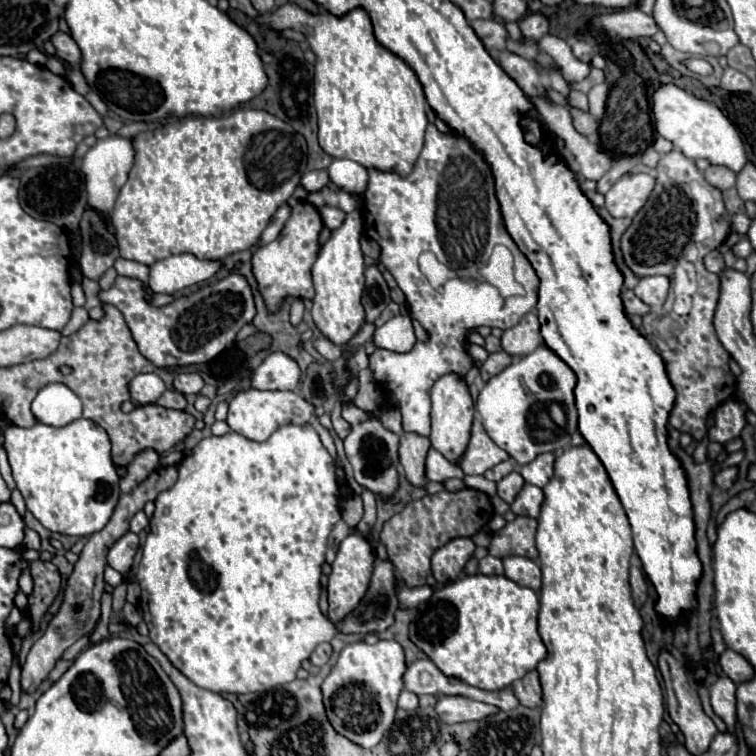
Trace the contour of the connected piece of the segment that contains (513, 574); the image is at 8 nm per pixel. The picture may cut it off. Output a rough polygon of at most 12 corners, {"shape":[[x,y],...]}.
{"shape":[[503,557],[505,575],[517,585],[541,589],[541,569],[527,557]]}

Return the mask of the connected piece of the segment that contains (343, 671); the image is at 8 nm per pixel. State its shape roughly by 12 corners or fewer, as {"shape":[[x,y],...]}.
{"shape":[[397,641],[347,645],[321,685],[335,731],[367,749],[393,725]]}

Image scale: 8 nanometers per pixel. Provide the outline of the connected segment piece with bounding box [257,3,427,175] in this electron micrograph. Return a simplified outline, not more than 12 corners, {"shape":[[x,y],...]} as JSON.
{"shape":[[285,3],[259,23],[315,53],[319,145],[407,175],[425,93],[373,35]]}

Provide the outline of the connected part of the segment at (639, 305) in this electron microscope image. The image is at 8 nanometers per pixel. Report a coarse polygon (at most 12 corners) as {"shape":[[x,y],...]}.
{"shape":[[631,289],[621,299],[627,315],[647,315],[645,305]]}

